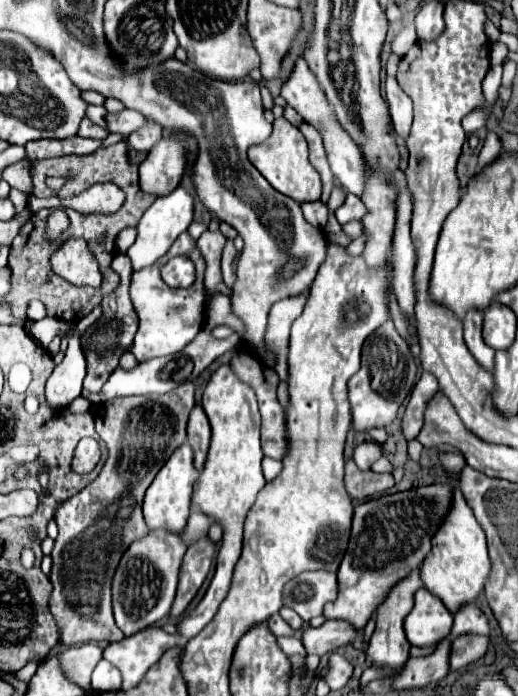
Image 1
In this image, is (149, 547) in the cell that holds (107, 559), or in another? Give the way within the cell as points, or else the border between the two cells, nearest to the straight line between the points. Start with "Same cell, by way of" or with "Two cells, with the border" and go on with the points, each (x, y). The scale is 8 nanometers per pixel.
Two cells, with the border (121, 631), (116, 626), (114, 611), (112, 610), (113, 577), (123, 553), (127, 551), (130, 544), (145, 538), (150, 531)

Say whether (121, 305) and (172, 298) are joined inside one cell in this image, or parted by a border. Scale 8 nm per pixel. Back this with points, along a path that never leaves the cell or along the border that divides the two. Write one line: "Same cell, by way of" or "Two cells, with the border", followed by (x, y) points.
Two cells, with the border (130, 350), (135, 335), (138, 331), (137, 312), (133, 307), (133, 302), (131, 301), (130, 296), (131, 275), (134, 273), (134, 270)

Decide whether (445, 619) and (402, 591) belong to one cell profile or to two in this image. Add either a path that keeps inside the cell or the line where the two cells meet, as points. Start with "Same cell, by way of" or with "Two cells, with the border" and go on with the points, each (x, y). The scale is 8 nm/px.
Two cells, with the border (412, 646), (405, 635), (404, 622), (411, 609), (413, 609), (413, 595), (424, 586)

